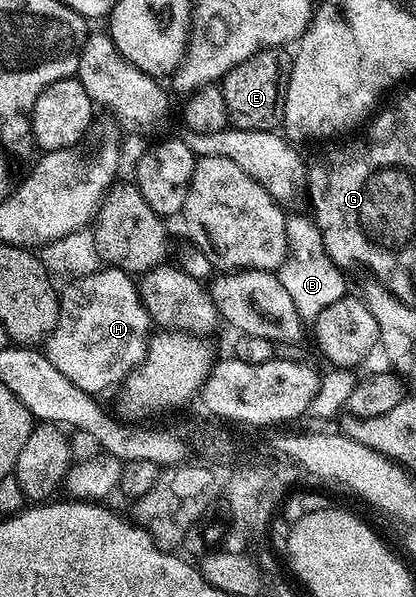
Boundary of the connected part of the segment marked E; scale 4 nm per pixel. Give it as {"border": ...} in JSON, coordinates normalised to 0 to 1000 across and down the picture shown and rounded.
{"border":[[[654,80],[649,84],[620,84],[608,94],[599,94],[599,101],[575,104],[546,124],[538,124],[531,132],[531,149],[536,154],[536,166],[541,168],[541,181],[546,183],[546,196],[553,209],[570,218],[661,218],[680,203],[680,169],[685,168],[685,154],[695,141],[695,127],[700,126],[700,97],[692,92],[680,92],[683,85],[671,80]]]}

